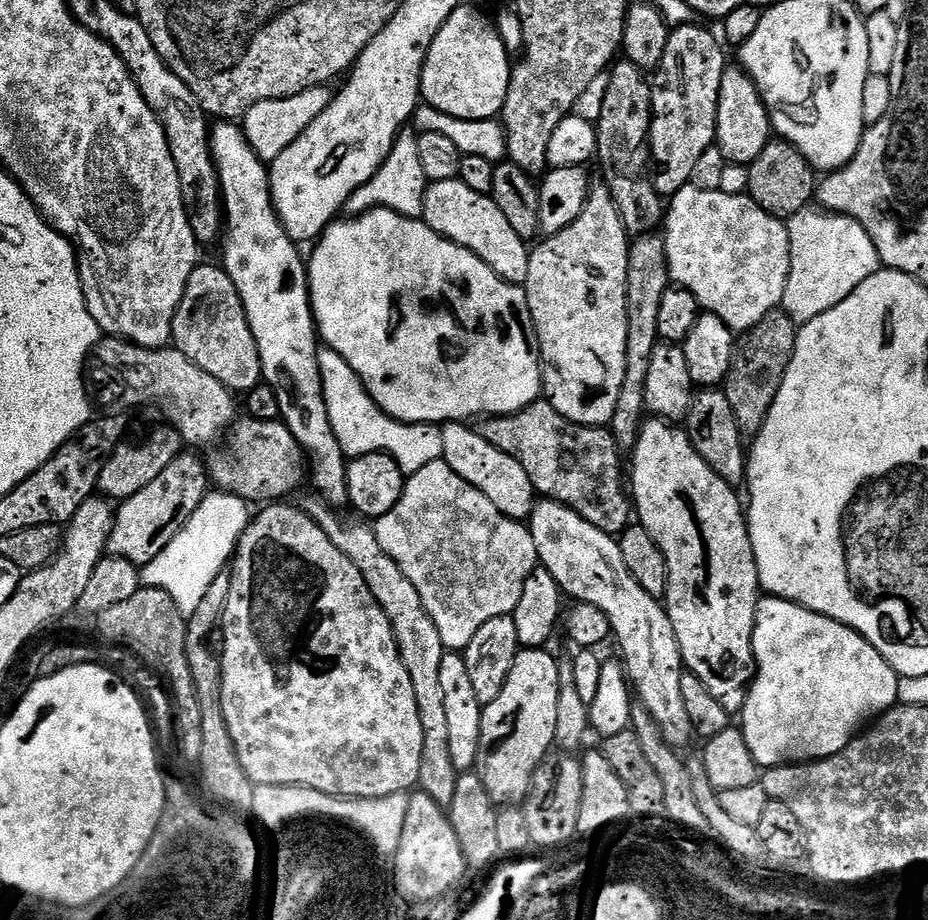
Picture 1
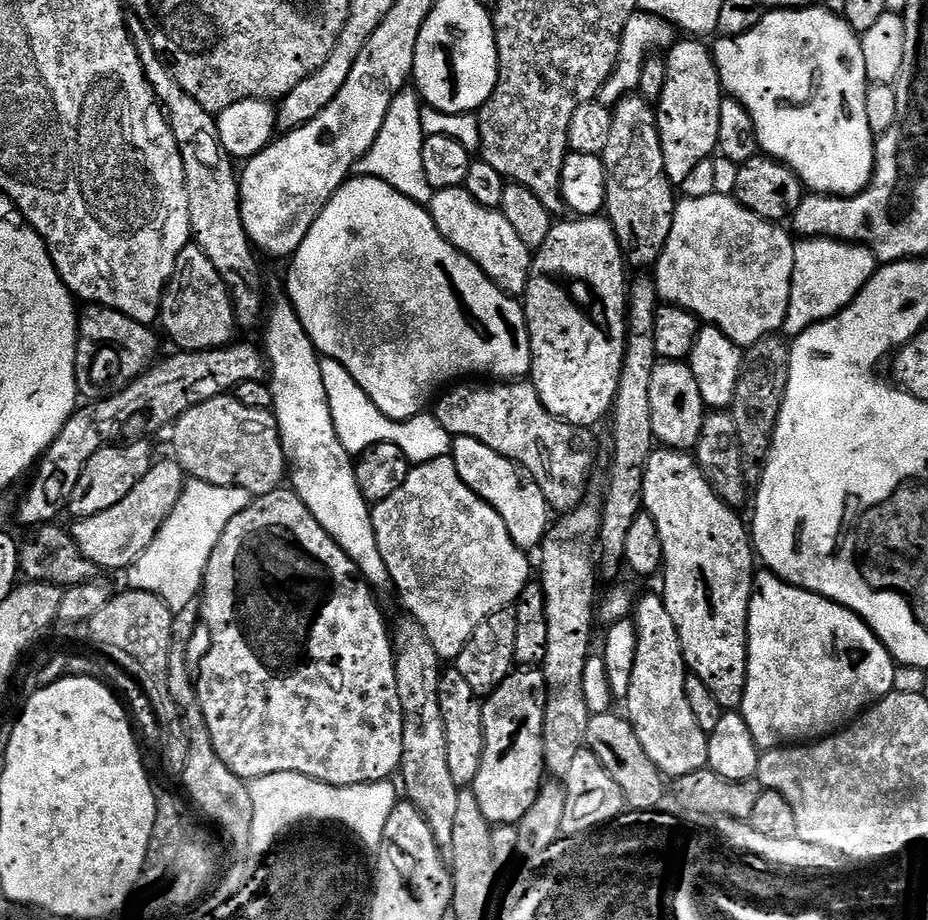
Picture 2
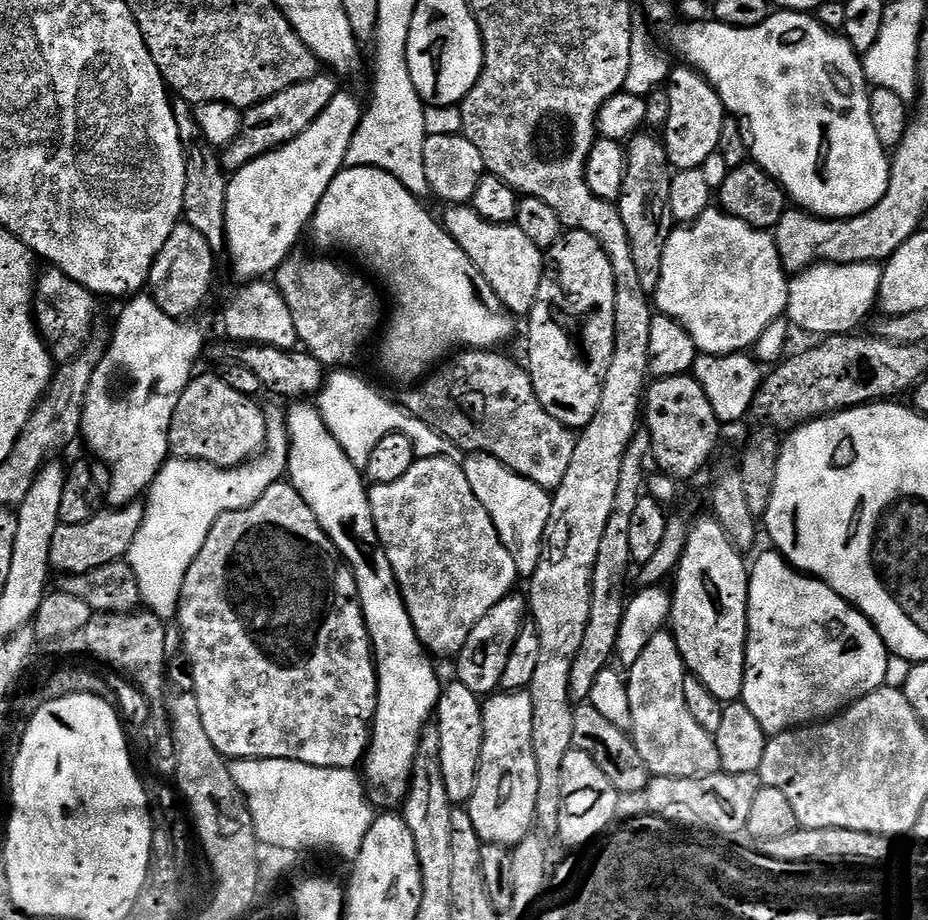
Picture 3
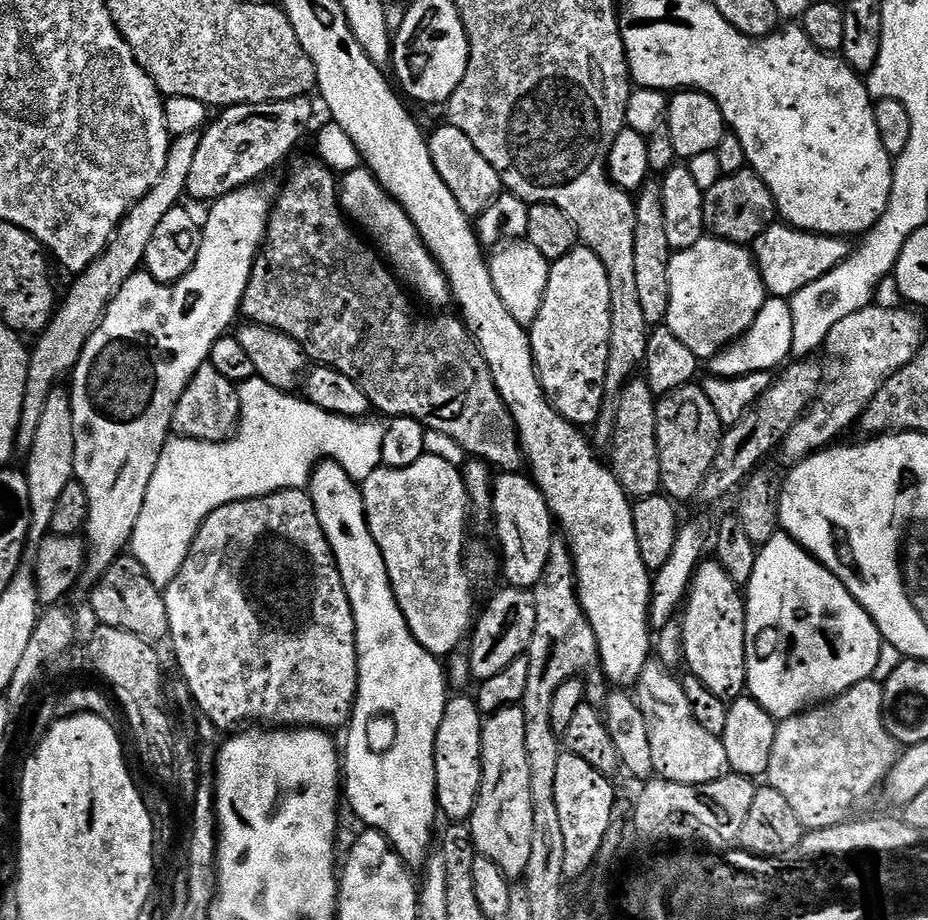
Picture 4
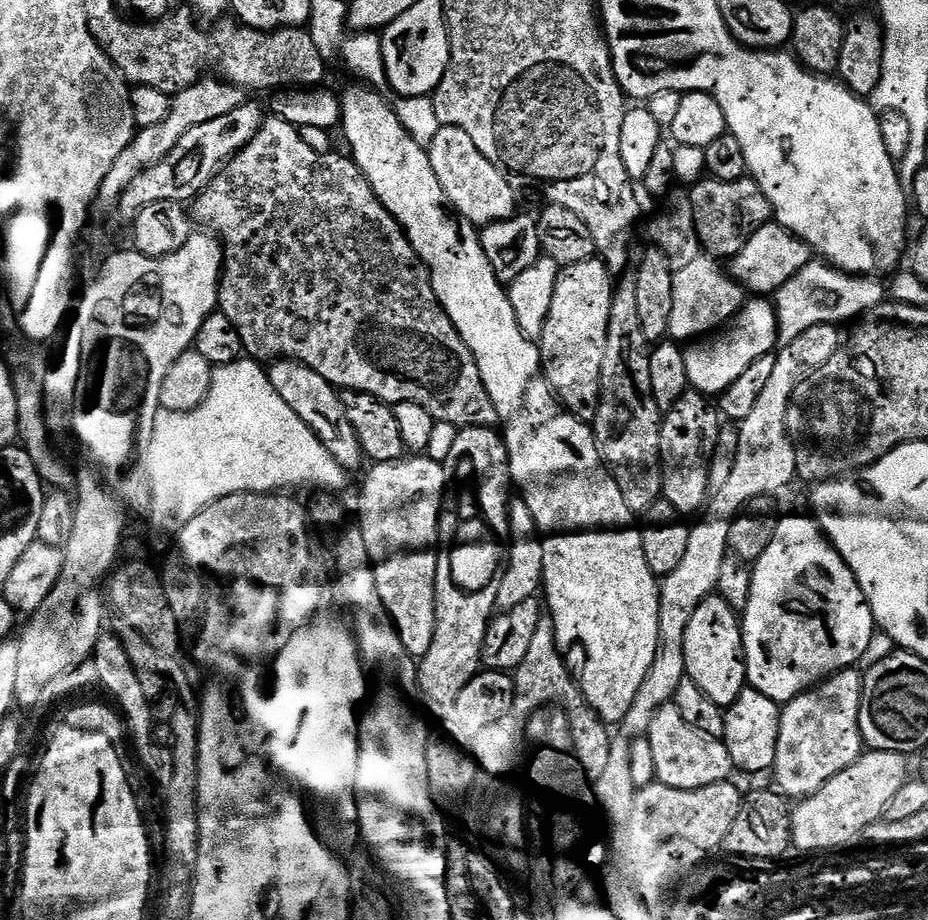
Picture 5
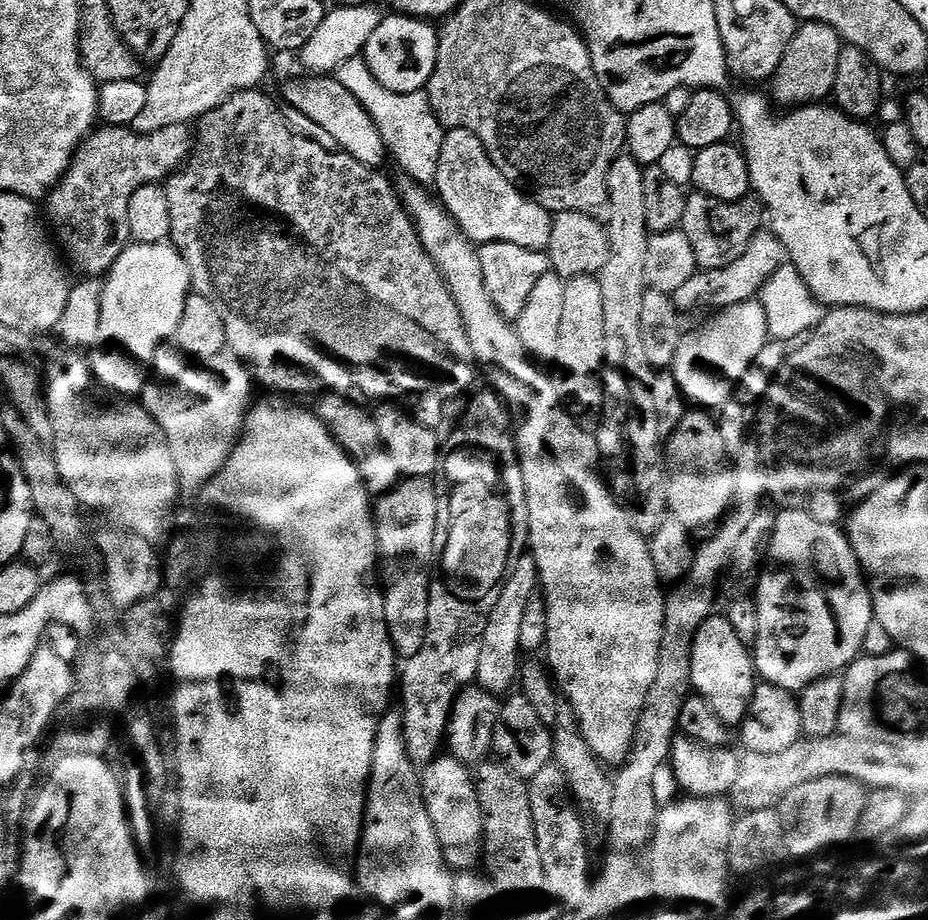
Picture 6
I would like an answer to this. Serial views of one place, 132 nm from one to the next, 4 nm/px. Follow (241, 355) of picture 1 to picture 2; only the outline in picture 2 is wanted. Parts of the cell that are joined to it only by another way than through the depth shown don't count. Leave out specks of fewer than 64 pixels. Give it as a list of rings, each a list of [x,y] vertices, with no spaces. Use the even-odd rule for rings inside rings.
[[[194,242],[188,243],[182,254],[178,254],[174,274],[164,288],[158,324],[176,343],[175,347],[185,352],[224,348],[233,343],[235,336],[232,335],[238,332],[232,296],[226,282],[222,282],[218,270],[214,270],[214,262],[210,262]]]

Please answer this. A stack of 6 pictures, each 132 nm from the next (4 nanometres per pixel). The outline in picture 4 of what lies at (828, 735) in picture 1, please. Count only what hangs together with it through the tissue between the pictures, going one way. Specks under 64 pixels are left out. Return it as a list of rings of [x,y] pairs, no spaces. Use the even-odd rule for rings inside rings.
[[[777,531],[756,553],[754,574],[746,586],[747,695],[779,722],[841,696],[850,686],[872,679],[882,637],[870,614],[842,586],[822,562],[818,562],[787,532]]]

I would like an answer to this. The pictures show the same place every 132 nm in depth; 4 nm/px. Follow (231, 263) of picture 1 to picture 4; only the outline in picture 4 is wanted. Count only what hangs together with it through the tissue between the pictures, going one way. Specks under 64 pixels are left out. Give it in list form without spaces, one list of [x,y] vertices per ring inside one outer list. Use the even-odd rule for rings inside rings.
[[[320,462],[312,473],[310,495],[324,537],[330,542],[336,565],[342,574],[342,586],[346,590],[346,598],[350,598],[356,623],[358,690],[352,718],[346,728],[348,741],[342,744],[342,792],[347,807],[349,804],[356,811],[357,818],[364,826],[386,837],[409,869],[416,870],[429,859],[428,847],[434,844],[432,827],[436,824],[436,816],[438,820],[434,742],[438,738],[438,726],[442,726],[444,711],[450,699],[446,668],[421,646],[418,638],[414,638],[394,598],[382,550],[378,550],[378,542],[374,542],[374,534],[370,534],[361,485],[352,480],[342,466]]]

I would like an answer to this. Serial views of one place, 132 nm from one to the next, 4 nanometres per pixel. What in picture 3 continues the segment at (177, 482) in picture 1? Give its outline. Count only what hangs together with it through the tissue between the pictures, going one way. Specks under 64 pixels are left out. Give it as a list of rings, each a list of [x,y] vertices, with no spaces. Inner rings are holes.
[[[133,502],[115,510],[101,510],[86,522],[60,524],[58,530],[54,530],[54,542],[50,542],[53,569],[66,576],[81,576],[90,570],[98,570],[98,566],[125,559],[134,542],[134,534],[138,534],[138,526],[142,526],[143,517],[144,504]]]

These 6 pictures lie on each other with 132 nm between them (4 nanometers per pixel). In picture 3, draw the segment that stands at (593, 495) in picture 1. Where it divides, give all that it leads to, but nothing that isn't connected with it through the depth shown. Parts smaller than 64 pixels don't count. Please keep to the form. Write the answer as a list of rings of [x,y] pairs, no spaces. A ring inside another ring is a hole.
[[[482,348],[457,351],[435,371],[405,391],[408,393],[402,399],[402,407],[413,420],[426,422],[435,432],[441,432],[447,440],[457,444],[461,453],[485,452],[538,487],[555,490],[562,478],[566,478],[570,458],[574,458],[577,433],[565,428],[558,418],[544,409],[542,402],[538,402],[527,367],[520,365],[519,368],[510,357],[499,356],[498,353]]]

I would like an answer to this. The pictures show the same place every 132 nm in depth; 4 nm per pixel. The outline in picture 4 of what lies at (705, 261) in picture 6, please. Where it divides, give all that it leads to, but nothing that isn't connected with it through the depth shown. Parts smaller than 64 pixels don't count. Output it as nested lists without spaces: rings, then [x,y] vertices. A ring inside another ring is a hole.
[[[751,167],[738,170],[738,174],[721,175],[714,186],[704,189],[704,227],[718,240],[755,245],[756,239],[774,223],[777,216],[776,203],[766,182]]]

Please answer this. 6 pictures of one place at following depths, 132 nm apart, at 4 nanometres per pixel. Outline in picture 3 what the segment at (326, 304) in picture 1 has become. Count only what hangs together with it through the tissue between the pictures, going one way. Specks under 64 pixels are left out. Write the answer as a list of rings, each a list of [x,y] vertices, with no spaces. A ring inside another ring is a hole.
[[[341,168],[340,173],[330,182],[330,186],[326,190],[326,194],[322,194],[322,202],[318,202],[316,212],[312,216],[310,225],[310,236],[312,232],[312,240],[321,248],[324,254],[340,254],[336,252],[345,252],[348,256],[353,256],[360,264],[365,264],[371,275],[384,283],[383,291],[392,295],[392,317],[387,317],[386,327],[383,329],[384,337],[380,340],[380,368],[392,380],[397,380],[403,386],[412,386],[429,375],[451,353],[453,350],[471,350],[473,348],[482,348],[485,350],[495,349],[496,344],[500,344],[512,332],[513,317],[507,308],[500,303],[500,300],[494,294],[494,290],[486,282],[486,278],[482,278],[480,271],[474,266],[474,262],[470,262],[470,258],[458,246],[458,242],[444,229],[443,223],[439,219],[436,220],[423,208],[421,197],[410,194],[410,190],[406,190],[406,186],[402,186],[402,182],[398,182],[398,178],[394,178],[390,174],[386,174],[377,168]]]

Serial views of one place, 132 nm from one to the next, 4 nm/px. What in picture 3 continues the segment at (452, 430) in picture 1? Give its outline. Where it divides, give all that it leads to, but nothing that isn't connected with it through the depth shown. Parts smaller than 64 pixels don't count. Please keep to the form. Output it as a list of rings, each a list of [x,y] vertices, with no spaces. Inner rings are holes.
[[[485,452],[471,453],[463,461],[462,467],[466,482],[470,482],[478,502],[486,506],[506,550],[510,550],[510,558],[514,558],[517,573],[524,578],[531,577],[544,549],[544,531],[550,518],[551,495]]]

